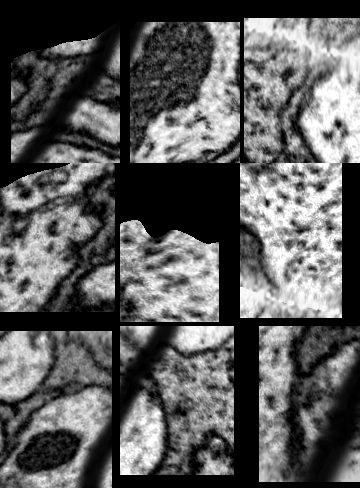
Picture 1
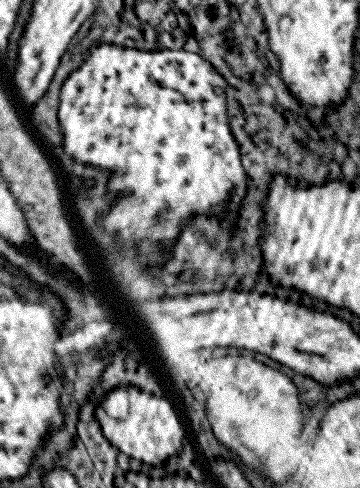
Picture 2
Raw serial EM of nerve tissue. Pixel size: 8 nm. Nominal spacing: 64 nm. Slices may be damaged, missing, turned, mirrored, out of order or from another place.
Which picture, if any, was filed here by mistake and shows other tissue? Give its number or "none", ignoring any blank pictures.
none

